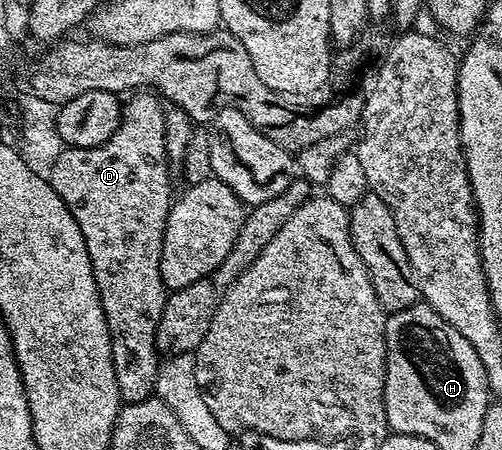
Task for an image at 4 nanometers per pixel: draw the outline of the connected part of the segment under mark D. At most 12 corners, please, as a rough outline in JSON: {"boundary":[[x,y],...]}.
{"boundary":[[164,106],[64,148],[49,180],[81,227],[119,396],[154,394],[173,194]]}

